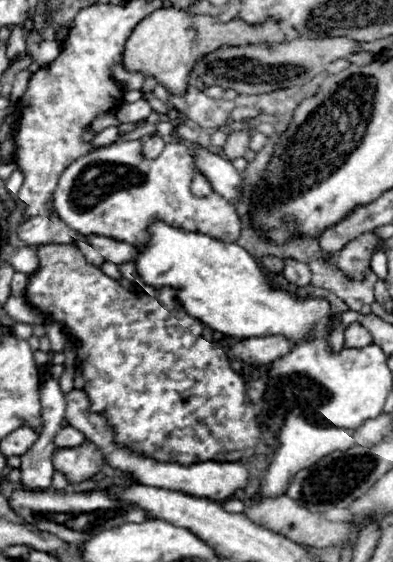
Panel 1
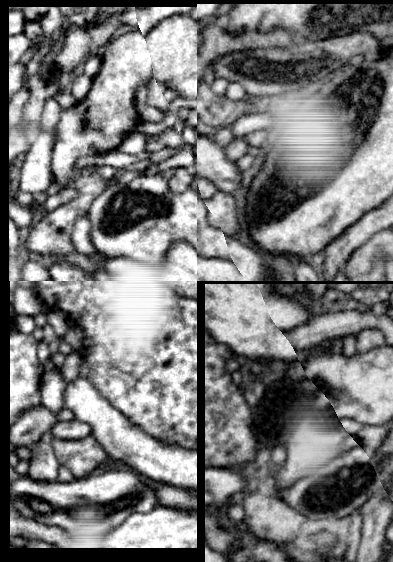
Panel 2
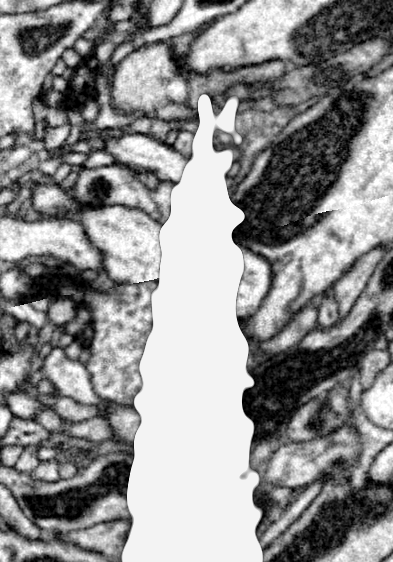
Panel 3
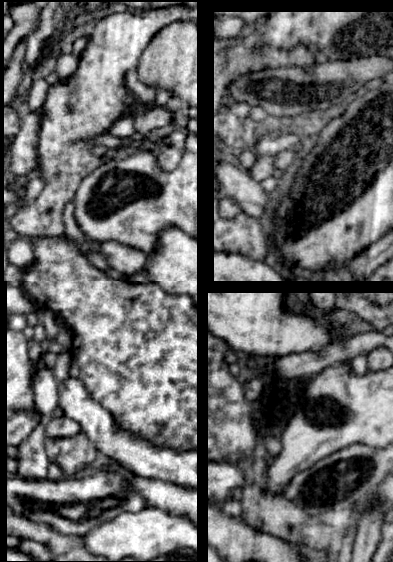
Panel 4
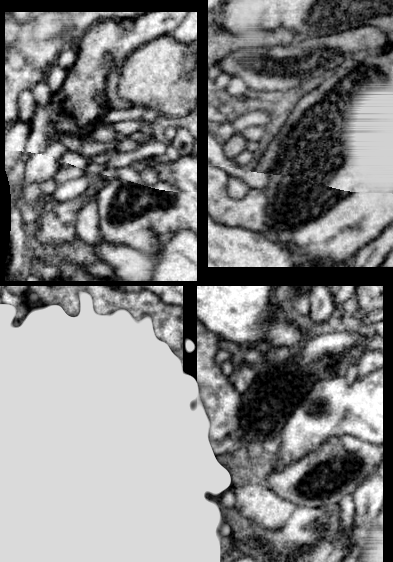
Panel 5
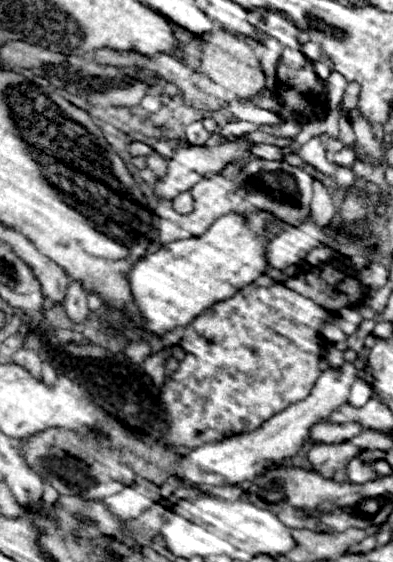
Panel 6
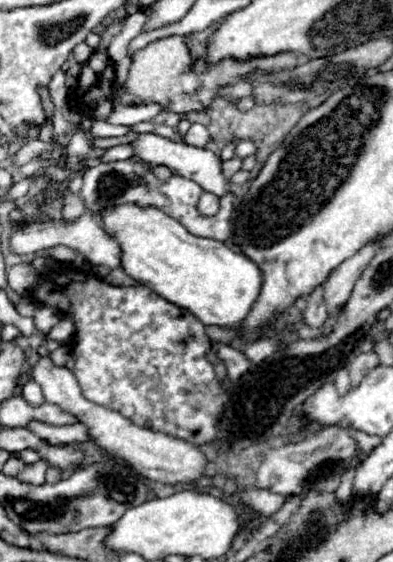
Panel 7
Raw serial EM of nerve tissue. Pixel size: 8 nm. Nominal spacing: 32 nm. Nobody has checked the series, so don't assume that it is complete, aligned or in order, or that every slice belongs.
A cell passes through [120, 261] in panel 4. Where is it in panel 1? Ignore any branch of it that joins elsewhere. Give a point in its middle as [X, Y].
[113, 252]

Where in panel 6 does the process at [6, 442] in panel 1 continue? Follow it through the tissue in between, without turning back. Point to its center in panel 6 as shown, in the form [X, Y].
[373, 414]

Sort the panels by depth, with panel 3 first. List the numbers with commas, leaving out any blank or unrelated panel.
3, 7, 6, 5, 2, 4, 1

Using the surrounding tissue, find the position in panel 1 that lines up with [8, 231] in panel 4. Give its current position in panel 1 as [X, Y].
[17, 239]

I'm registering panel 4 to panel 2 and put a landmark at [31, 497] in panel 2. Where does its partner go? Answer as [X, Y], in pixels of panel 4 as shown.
[22, 496]

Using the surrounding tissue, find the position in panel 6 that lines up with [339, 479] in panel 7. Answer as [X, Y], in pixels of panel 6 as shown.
[53, 479]

